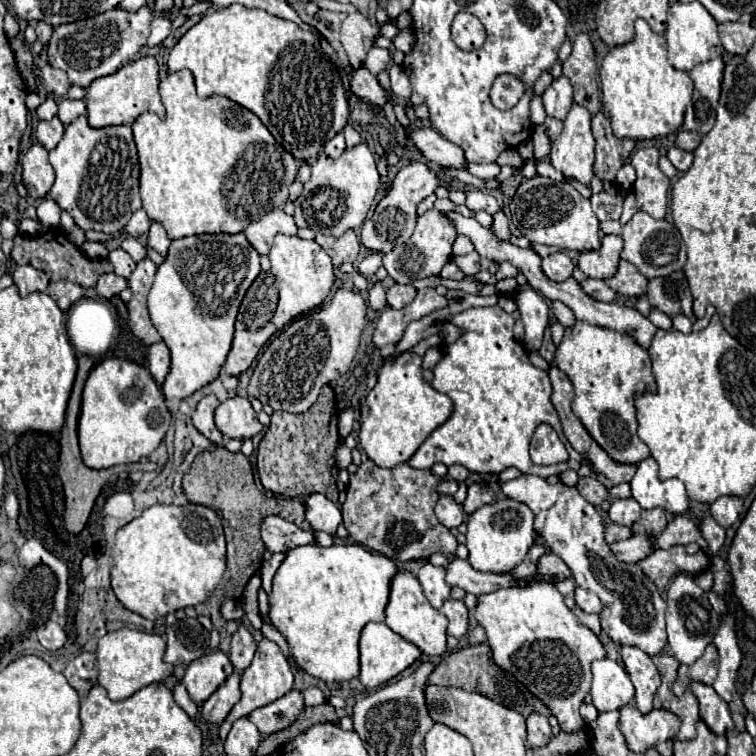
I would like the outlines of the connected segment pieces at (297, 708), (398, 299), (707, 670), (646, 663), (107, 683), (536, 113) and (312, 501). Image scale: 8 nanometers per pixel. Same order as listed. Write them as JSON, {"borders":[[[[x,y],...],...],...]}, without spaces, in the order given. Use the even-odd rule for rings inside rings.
{"borders":[[[[292,690],[286,696],[250,712],[248,720],[254,722],[262,734],[274,734],[278,730],[288,728],[298,718],[302,708],[304,708],[302,692]]],[[[394,284],[392,288],[386,290],[388,306],[390,306],[390,308],[396,308],[396,310],[408,306],[408,304],[414,300],[414,296],[416,296],[416,290],[414,290],[414,286],[410,286],[410,284],[406,284],[406,286]]],[[[714,644],[706,646],[706,652],[702,654],[700,660],[696,660],[690,670],[690,680],[698,680],[702,684],[712,684],[718,676],[718,650],[714,648]]],[[[622,646],[620,650],[624,668],[636,688],[636,708],[646,714],[652,710],[656,688],[660,686],[660,674],[652,658],[636,646]]],[[[120,628],[116,632],[108,632],[98,640],[98,684],[106,688],[110,700],[124,700],[138,692],[140,688],[166,680],[174,666],[164,664],[162,656],[166,650],[166,642],[158,634],[146,634],[140,630]]],[[[534,96],[532,102],[530,102],[530,108],[532,108],[532,122],[534,124],[542,124],[544,118],[546,118],[546,112],[544,112],[544,106],[542,106],[542,98]]],[[[312,494],[306,500],[306,520],[312,530],[324,530],[334,536],[336,528],[342,524],[342,512],[324,494]]]]}

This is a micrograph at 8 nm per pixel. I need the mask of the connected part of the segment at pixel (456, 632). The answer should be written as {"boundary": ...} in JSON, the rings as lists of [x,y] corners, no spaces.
{"boundary":[[[446,600],[440,612],[448,618],[448,634],[462,638],[468,632],[468,608],[462,600]]]}

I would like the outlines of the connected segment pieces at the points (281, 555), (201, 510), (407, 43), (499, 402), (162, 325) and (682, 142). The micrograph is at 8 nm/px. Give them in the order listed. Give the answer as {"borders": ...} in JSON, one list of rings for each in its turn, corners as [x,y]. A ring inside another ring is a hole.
{"borders":[[[[278,552],[278,554],[272,554],[272,558],[270,560],[266,560],[264,564],[262,564],[262,568],[260,568],[260,572],[262,572],[262,588],[270,594],[272,590],[272,576],[274,576],[274,572],[278,570],[278,566],[280,566],[280,562],[286,558],[286,552]]],[[[156,504],[116,532],[112,556],[112,590],[116,598],[128,610],[148,620],[158,620],[180,608],[204,602],[220,584],[226,568],[222,522],[206,506]]],[[[410,28],[400,30],[392,42],[394,42],[394,48],[396,48],[396,50],[402,50],[402,52],[406,54],[406,52],[410,52],[410,48],[412,48],[412,44],[414,44],[414,32],[412,32]]],[[[488,306],[488,308],[468,308],[464,312],[450,316],[448,322],[458,326],[462,330],[462,336],[454,344],[442,344],[442,358],[432,368],[434,372],[432,388],[452,398],[454,412],[442,426],[438,426],[426,438],[426,442],[416,450],[416,454],[408,460],[408,464],[414,468],[432,468],[436,462],[442,462],[446,466],[462,464],[470,472],[476,472],[476,474],[500,474],[512,466],[524,474],[536,474],[542,478],[548,478],[550,474],[562,474],[568,468],[578,470],[582,464],[582,456],[570,444],[568,444],[570,458],[562,462],[560,468],[536,466],[528,456],[528,444],[530,444],[532,432],[540,422],[550,424],[560,436],[562,436],[562,424],[556,414],[556,408],[550,402],[552,384],[550,384],[548,372],[532,366],[528,360],[526,348],[520,342],[516,342],[512,336],[516,316],[506,314],[500,306]]],[[[242,232],[238,234],[200,234],[188,236],[180,240],[172,240],[170,252],[164,264],[158,266],[154,284],[148,294],[148,310],[152,324],[160,332],[162,340],[172,352],[170,372],[162,384],[162,392],[166,398],[188,398],[196,390],[214,382],[226,364],[228,352],[232,348],[234,338],[234,322],[238,316],[238,308],[250,284],[260,274],[260,258],[252,244],[246,240]]],[[[680,130],[680,132],[678,132],[678,138],[676,138],[676,146],[682,148],[682,150],[686,150],[686,152],[692,152],[692,150],[696,150],[696,146],[700,144],[700,140],[702,140],[700,134]]]]}

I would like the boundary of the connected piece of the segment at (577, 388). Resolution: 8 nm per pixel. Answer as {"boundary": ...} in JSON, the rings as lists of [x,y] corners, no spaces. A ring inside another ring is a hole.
{"boundary":[[[578,320],[574,326],[566,328],[556,348],[554,364],[574,386],[572,412],[576,412],[590,436],[616,462],[638,464],[650,456],[648,446],[636,434],[638,424],[632,396],[644,390],[654,392],[654,374],[648,350],[642,348],[634,336]]]}

